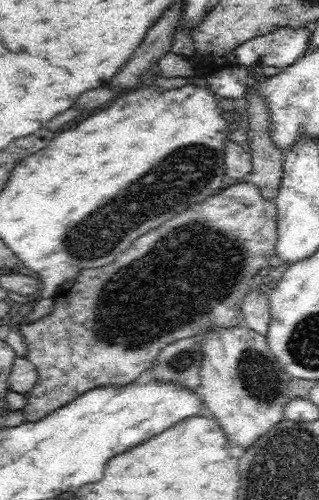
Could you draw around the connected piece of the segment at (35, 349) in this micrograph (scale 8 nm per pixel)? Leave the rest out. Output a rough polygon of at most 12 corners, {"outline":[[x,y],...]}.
{"outline":[[234,184],[18,326],[34,422],[243,324],[277,206]]}

